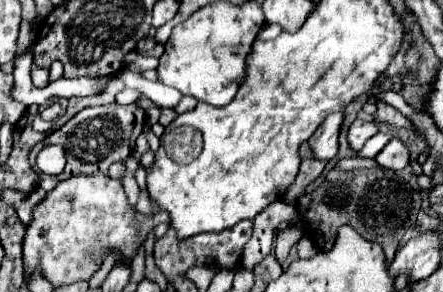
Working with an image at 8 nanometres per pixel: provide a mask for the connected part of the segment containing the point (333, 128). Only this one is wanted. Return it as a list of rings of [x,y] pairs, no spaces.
[[[343,112],[327,116],[327,120],[315,130],[315,134],[309,138],[309,146],[313,150],[313,158],[315,160],[331,160],[337,154],[337,136],[339,136],[339,128],[343,122]]]

